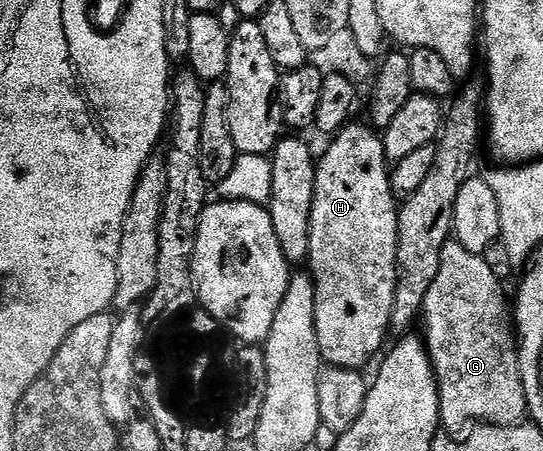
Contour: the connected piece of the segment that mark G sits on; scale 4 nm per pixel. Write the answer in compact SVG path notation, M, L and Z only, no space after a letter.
M456 239L447 240L442 248L440 270L422 303L421 319L426 319L424 343L430 353L434 377L438 379L441 427L462 428L465 424L520 424L527 419L526 395L518 369L518 340L512 323L512 308L506 305L503 281L492 274L482 258L475 258Z

